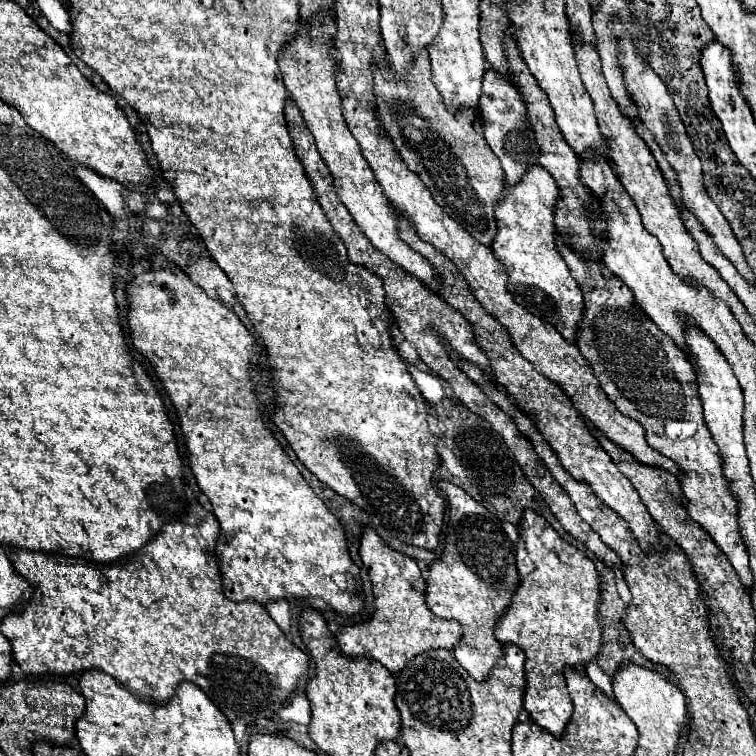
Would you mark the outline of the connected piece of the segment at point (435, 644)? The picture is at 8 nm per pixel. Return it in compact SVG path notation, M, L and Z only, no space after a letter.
M365 527L359 543L359 557L367 569L375 595L375 611L369 621L345 625L337 631L337 643L349 657L367 657L383 663L391 673L401 671L419 651L453 649L461 639L461 625L453 619L437 617L425 603L425 577L415 559L391 549L371 529Z

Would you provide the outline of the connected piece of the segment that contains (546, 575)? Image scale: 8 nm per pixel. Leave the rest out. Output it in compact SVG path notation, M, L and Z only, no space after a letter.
M525 509L517 527L519 541L515 545L515 561L519 587L513 593L507 611L497 619L495 637L501 643L515 643L523 649L527 679L523 707L537 725L559 739L573 713L563 667L585 667L587 661L597 657L601 647L601 627L597 621L597 569L583 551L563 541L561 535L535 511Z

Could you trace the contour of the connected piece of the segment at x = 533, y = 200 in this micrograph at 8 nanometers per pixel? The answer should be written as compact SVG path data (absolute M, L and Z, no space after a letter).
M533 165L515 185L505 185L505 195L495 205L497 233L491 241L491 249L509 275L507 291L513 299L531 315L551 323L569 343L573 343L577 323L583 315L583 295L579 285L571 279L561 255L555 251L553 205L557 197L559 189L541 165Z

